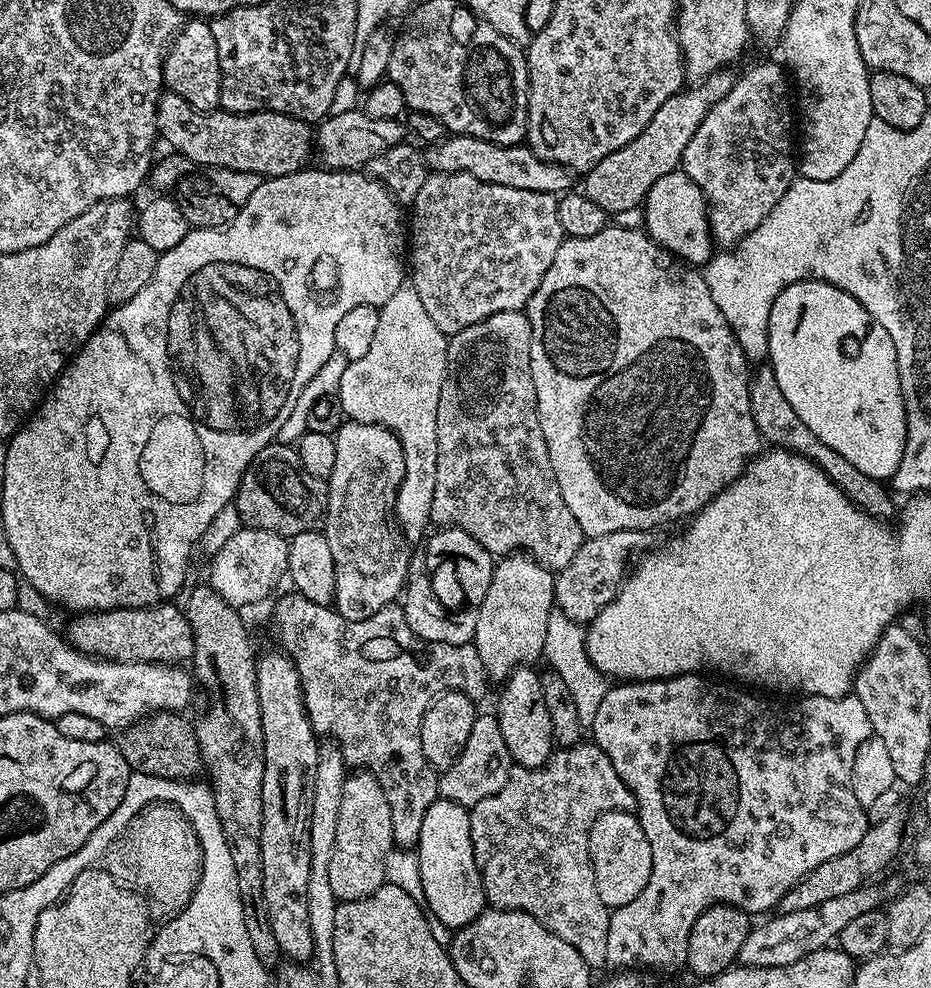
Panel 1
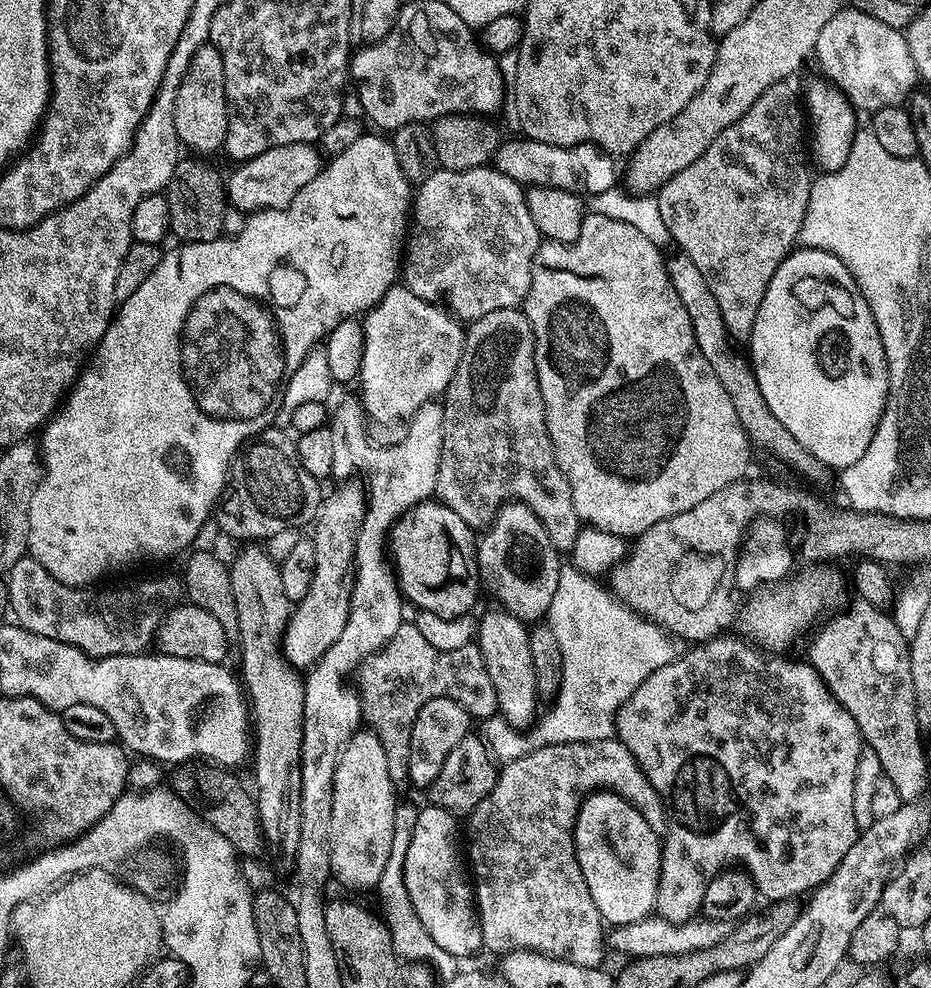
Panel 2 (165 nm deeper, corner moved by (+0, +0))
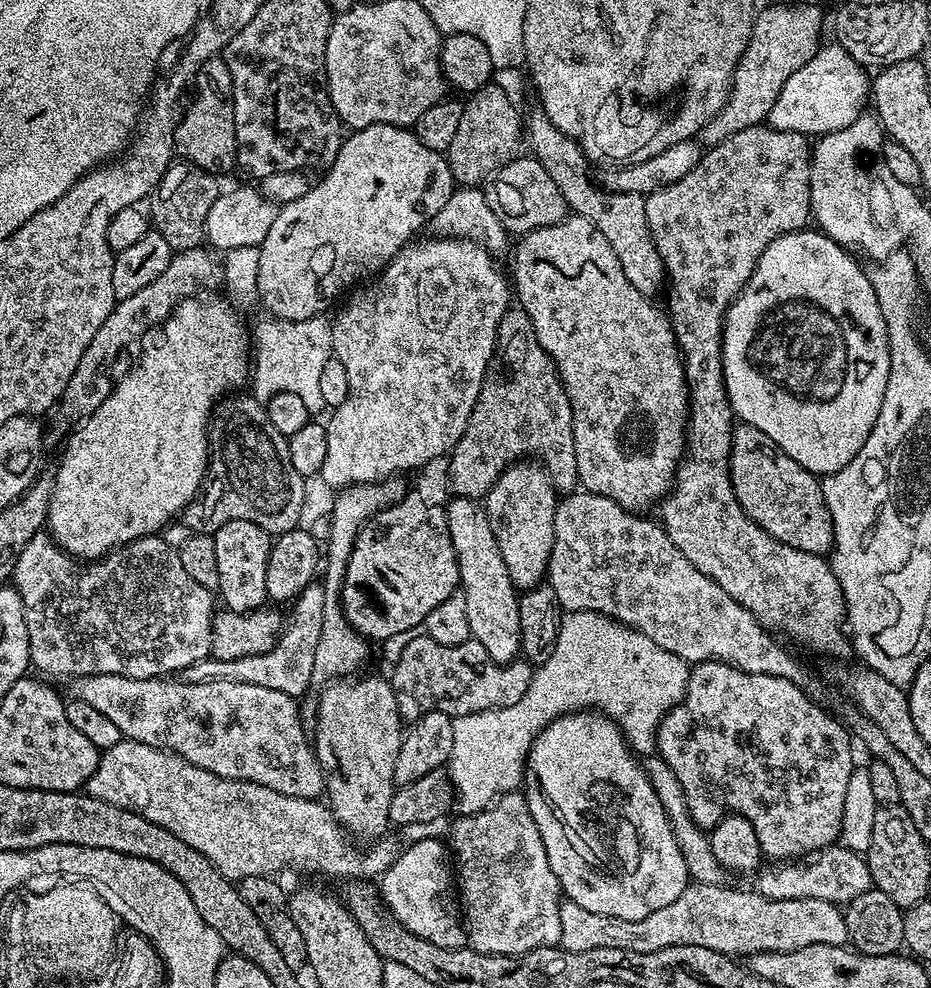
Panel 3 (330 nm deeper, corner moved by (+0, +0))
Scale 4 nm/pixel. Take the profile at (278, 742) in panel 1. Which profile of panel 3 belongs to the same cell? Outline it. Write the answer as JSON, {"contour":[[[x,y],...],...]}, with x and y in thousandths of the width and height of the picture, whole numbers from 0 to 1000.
{"contour":[[[263,526],[243,528],[228,543],[230,558],[234,565],[234,603],[242,607],[246,619],[272,619],[275,615],[285,614],[286,569],[290,565],[293,544],[281,532]]]}

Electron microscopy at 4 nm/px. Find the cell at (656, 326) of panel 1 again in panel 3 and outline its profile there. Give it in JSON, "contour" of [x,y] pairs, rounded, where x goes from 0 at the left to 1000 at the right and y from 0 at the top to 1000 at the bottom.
{"contour":[[[618,217],[606,220],[604,225],[595,229],[582,229],[573,235],[564,235],[553,244],[550,259],[549,282],[552,284],[552,300],[556,303],[557,311],[569,322],[574,338],[586,354],[586,358],[595,366],[597,378],[606,388],[610,406],[614,412],[614,438],[617,439],[617,460],[621,464],[622,493],[629,498],[637,498],[643,502],[655,504],[664,508],[673,518],[684,520],[695,519],[695,514],[704,515],[718,501],[722,487],[726,485],[726,476],[737,456],[737,434],[739,432],[739,385],[735,382],[735,365],[730,352],[726,349],[726,339],[722,333],[722,326],[712,315],[709,316],[700,309],[701,305],[691,296],[681,294],[677,285],[672,285],[672,277],[668,277],[668,265],[664,265],[664,257],[660,257],[655,245],[651,245],[647,233],[638,229],[629,221]]]}

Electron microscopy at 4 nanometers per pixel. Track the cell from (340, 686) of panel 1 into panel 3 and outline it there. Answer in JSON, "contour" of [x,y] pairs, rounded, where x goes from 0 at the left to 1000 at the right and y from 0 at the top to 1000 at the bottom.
{"contour":[[[458,642],[444,643],[440,654],[432,658],[432,666],[420,673],[419,691],[431,726],[441,731],[459,721],[474,721],[487,727],[513,723],[539,715],[552,715],[561,702],[569,698],[573,673],[562,666],[536,672],[522,662],[521,656],[504,646],[492,654],[475,654]]]}

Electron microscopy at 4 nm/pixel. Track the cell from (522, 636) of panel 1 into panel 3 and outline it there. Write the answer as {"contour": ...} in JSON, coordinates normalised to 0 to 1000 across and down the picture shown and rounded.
{"contour":[[[555,468],[553,470],[547,470],[540,480],[530,488],[528,494],[525,496],[523,502],[519,503],[518,509],[522,517],[524,517],[526,536],[531,536],[531,549],[535,549],[535,557],[539,557],[539,569],[544,569],[544,577],[548,581],[550,592],[552,592],[555,597],[566,597],[576,594],[576,592],[581,590],[589,582],[589,570],[591,569],[591,561],[595,553],[595,520],[597,519],[599,509],[599,499],[589,479],[576,468]]]}

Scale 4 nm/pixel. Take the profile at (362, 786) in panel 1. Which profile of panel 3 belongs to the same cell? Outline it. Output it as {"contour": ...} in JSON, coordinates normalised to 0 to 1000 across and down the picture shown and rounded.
{"contour":[[[383,683],[381,686],[358,688],[347,697],[342,707],[337,726],[337,756],[339,765],[348,780],[350,790],[350,814],[361,830],[375,846],[387,852],[408,849],[419,838],[419,808],[425,798],[423,791],[423,770],[427,768],[427,759],[432,748],[432,726],[427,719],[425,703],[420,691],[408,684]]]}

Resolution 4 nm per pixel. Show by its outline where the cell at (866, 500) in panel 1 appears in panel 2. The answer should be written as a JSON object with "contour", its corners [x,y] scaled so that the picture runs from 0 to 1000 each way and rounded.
{"contour":[[[734,253],[727,254],[725,257],[727,259],[719,258],[715,263],[718,279],[722,282],[724,294],[728,294],[728,302],[733,302],[733,310],[737,310],[737,318],[741,318],[741,330],[745,330],[745,342],[750,346],[750,354],[754,354],[754,358],[758,362],[758,366],[763,366],[767,379],[771,379],[771,387],[776,387],[776,391],[780,391],[780,399],[784,399],[784,407],[788,407],[793,427],[797,427],[805,446],[813,454],[822,453],[827,461],[835,462],[840,469],[847,470],[853,477],[860,478],[866,485],[873,486],[876,490],[887,489],[892,482],[890,474],[882,466],[874,464],[874,460],[870,460],[870,455],[866,455],[866,451],[861,451],[861,447],[857,447],[857,443],[853,443],[853,439],[849,439],[849,435],[844,435],[844,431],[840,431],[840,427],[836,427],[836,423],[831,423],[831,419],[827,417],[827,411],[823,411],[823,403],[818,403],[818,395],[814,395],[814,387],[810,383],[808,369],[802,359],[795,357],[794,360],[786,353],[788,348],[780,334],[780,326],[776,326],[776,316],[771,314],[771,305],[767,303],[763,289],[758,289],[758,281],[754,281],[754,273],[750,273],[750,269],[745,269],[745,265],[741,265],[741,261]]]}

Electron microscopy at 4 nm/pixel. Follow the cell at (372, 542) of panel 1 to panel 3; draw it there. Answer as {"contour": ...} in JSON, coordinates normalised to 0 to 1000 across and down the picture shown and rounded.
{"contour":[[[347,590],[331,591],[313,615],[314,620],[308,620],[305,639],[301,641],[299,650],[279,664],[256,666],[243,673],[246,687],[262,688],[273,694],[290,694],[290,698],[303,698],[303,702],[319,706],[325,705],[325,700],[336,695],[337,658],[342,658],[342,646],[346,646],[346,617],[350,617]]]}

